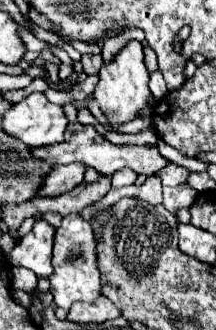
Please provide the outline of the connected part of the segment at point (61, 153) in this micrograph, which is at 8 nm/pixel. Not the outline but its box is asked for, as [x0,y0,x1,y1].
[31,121,169,175]

